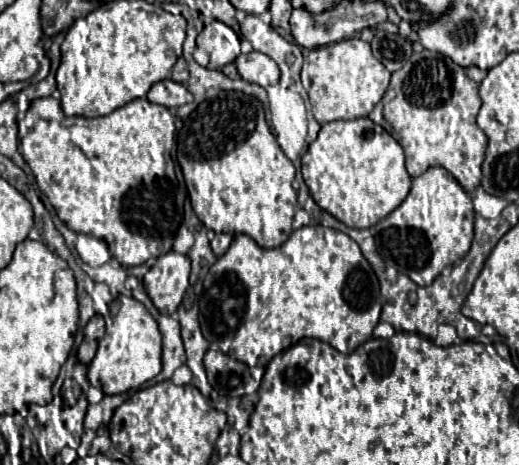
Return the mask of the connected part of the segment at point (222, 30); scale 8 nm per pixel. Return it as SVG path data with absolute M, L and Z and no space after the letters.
M221 21L205 25L197 35L197 47L193 59L207 69L223 69L227 63L233 63L241 53L239 35Z

